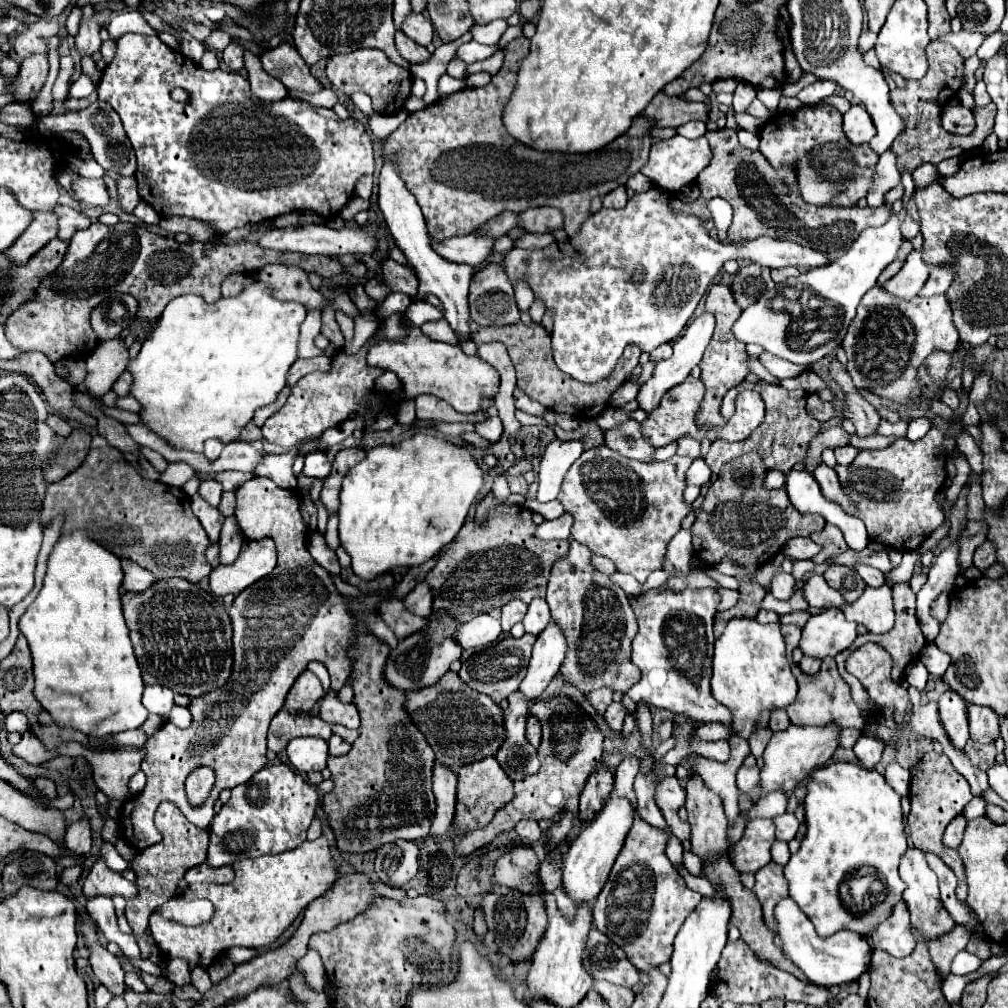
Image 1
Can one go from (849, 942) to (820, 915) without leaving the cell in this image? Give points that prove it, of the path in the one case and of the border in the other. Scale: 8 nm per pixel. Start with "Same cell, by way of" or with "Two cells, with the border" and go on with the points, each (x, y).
Two cells, with the border (790, 896), (799, 906), (799, 909), (811, 920), (819, 937), (832, 937), (835, 933), (842, 930), (852, 931), (865, 936)

